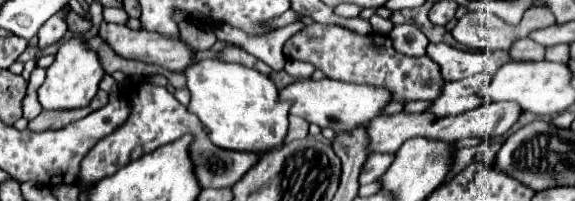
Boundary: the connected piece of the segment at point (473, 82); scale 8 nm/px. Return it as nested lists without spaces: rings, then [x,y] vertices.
[[[478,74],[474,78],[446,82],[440,90],[440,96],[430,102],[430,108],[426,112],[434,116],[456,116],[480,106],[484,100],[478,96],[478,88],[482,88],[482,84],[488,84],[490,78],[490,74]]]

